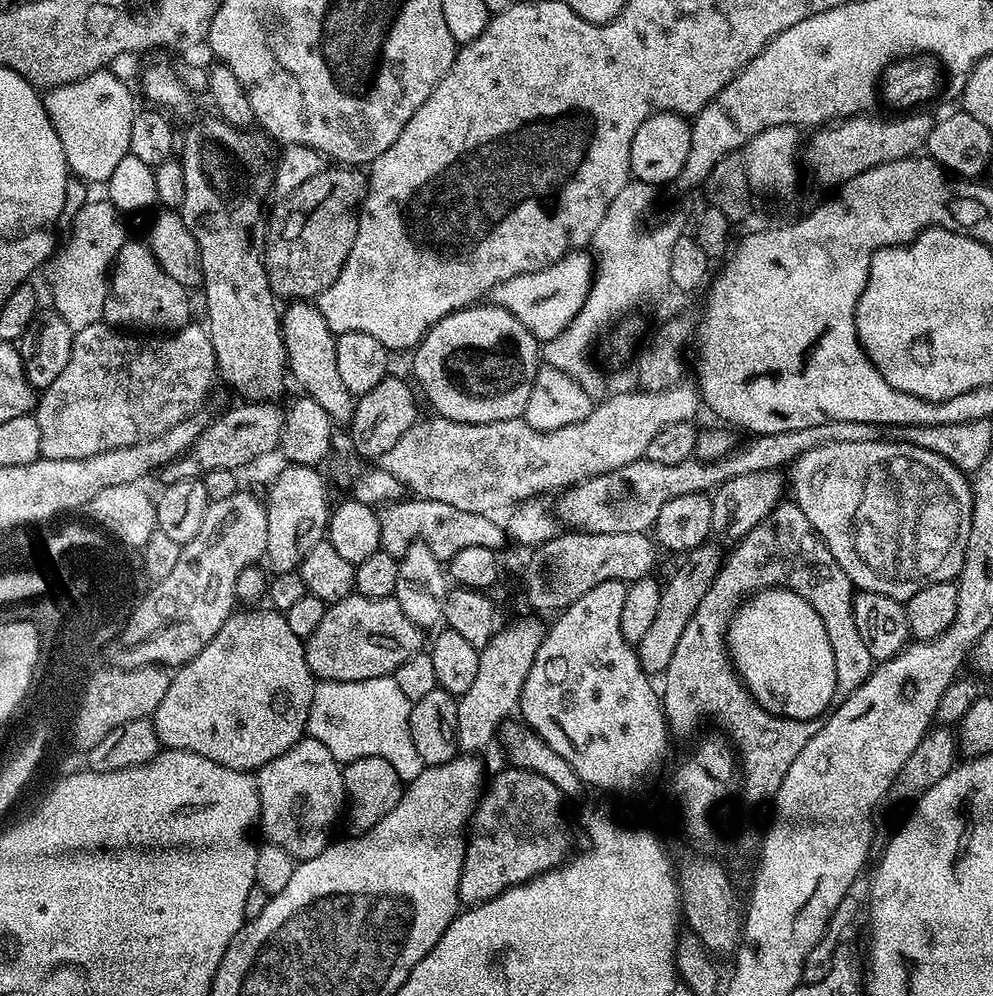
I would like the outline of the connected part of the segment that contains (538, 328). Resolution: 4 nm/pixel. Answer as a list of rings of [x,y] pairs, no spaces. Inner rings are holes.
[[[573,250],[542,270],[506,278],[506,282],[492,288],[490,300],[499,308],[510,310],[510,314],[514,314],[538,342],[553,340],[562,334],[562,330],[566,330],[566,326],[570,326],[570,322],[574,322],[582,310],[592,289],[593,279],[593,257],[587,251]]]

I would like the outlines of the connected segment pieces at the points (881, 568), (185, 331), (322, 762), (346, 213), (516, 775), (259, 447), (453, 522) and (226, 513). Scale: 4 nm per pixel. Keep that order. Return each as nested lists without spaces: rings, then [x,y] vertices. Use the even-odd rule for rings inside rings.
[[[881,438],[874,442],[834,442],[830,446],[818,446],[818,450],[810,450],[793,460],[790,465],[790,492],[796,496],[794,503],[800,507],[802,514],[814,526],[814,530],[824,540],[824,545],[834,554],[838,566],[846,570],[853,585],[861,592],[873,592],[882,596],[889,596],[894,600],[907,602],[918,594],[918,590],[926,590],[931,584],[947,584],[955,581],[964,566],[964,555],[968,549],[968,535],[972,529],[972,486],[969,477],[958,471],[946,458],[934,454],[930,450],[922,450],[922,446],[893,442],[888,438]]]
[[[103,322],[86,326],[75,332],[73,349],[70,350],[70,360],[63,367],[62,374],[59,374],[48,388],[39,393],[36,401],[34,415],[38,422],[38,430],[42,430],[40,455],[45,460],[81,460],[82,458],[90,458],[94,454],[102,454],[106,450],[118,450],[126,446],[134,446],[138,442],[154,438],[158,434],[170,430],[170,426],[178,426],[178,422],[182,422],[187,416],[197,415],[201,411],[199,408],[203,406],[204,399],[208,396],[208,391],[212,388],[212,379],[215,381],[217,376],[218,369],[214,346],[208,337],[208,329],[203,323],[189,322],[178,331],[161,335],[159,338],[145,338],[140,334],[129,334],[127,331],[117,330],[111,324]]]
[[[305,738],[286,754],[274,758],[259,769],[255,777],[260,792],[259,827],[264,827],[263,839],[269,844],[282,846],[297,861],[309,860],[327,850],[328,831],[336,815],[346,808],[344,774],[340,761],[322,746],[322,742]]]
[[[328,166],[324,171],[314,174],[314,178],[302,182],[298,190],[289,196],[277,199],[276,209],[271,209],[266,220],[264,237],[264,269],[272,292],[277,298],[288,302],[308,302],[320,295],[322,290],[334,286],[342,266],[354,246],[358,234],[360,218],[358,209],[363,205],[368,192],[368,177],[356,166]]]
[[[521,768],[505,769],[493,780],[491,777],[486,795],[472,814],[460,879],[460,902],[464,906],[488,904],[509,889],[561,867],[570,856],[572,836],[560,809],[566,800],[554,782]]]
[[[240,402],[237,408],[222,413],[213,424],[209,423],[205,427],[185,455],[159,469],[159,483],[166,485],[179,480],[191,480],[210,470],[241,470],[247,464],[254,463],[256,456],[277,451],[284,433],[286,415],[285,409],[280,409],[278,405],[276,402]]]
[[[405,498],[394,504],[383,505],[379,509],[382,551],[391,556],[401,558],[407,548],[420,541],[433,551],[440,561],[451,562],[468,546],[486,546],[487,548],[503,549],[504,532],[495,524],[491,515],[482,512],[458,510],[458,506],[446,506],[446,502],[437,500],[421,500]]]
[[[247,490],[230,494],[230,498],[211,501],[202,530],[198,530],[198,534],[194,534],[194,538],[181,547],[174,571],[166,574],[166,578],[155,581],[139,597],[127,623],[118,633],[122,637],[122,650],[136,650],[138,644],[152,642],[178,624],[166,620],[178,618],[198,618],[200,634],[202,630],[206,634],[208,628],[208,637],[213,640],[237,607],[235,587],[238,576],[265,559],[268,550],[267,522],[265,501]]]

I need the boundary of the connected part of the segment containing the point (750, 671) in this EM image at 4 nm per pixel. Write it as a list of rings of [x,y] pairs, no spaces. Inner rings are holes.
[[[766,588],[755,593],[747,602],[732,613],[732,620],[726,629],[726,651],[736,673],[752,696],[767,712],[786,720],[815,721],[833,707],[836,696],[836,671],[834,654],[826,638],[826,626],[818,618],[818,610],[789,588]]]

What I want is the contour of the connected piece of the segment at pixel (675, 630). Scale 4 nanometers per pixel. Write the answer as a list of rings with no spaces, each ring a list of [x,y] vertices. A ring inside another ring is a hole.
[[[709,542],[702,547],[687,553],[684,568],[680,568],[660,589],[660,601],[658,602],[658,615],[654,618],[649,632],[642,637],[642,642],[635,645],[636,656],[640,660],[642,670],[649,677],[659,677],[670,666],[670,658],[674,658],[674,650],[678,646],[678,638],[682,638],[682,630],[686,630],[686,622],[698,610],[698,602],[706,598],[706,590],[714,582],[722,565],[722,553],[715,548],[715,543]]]

